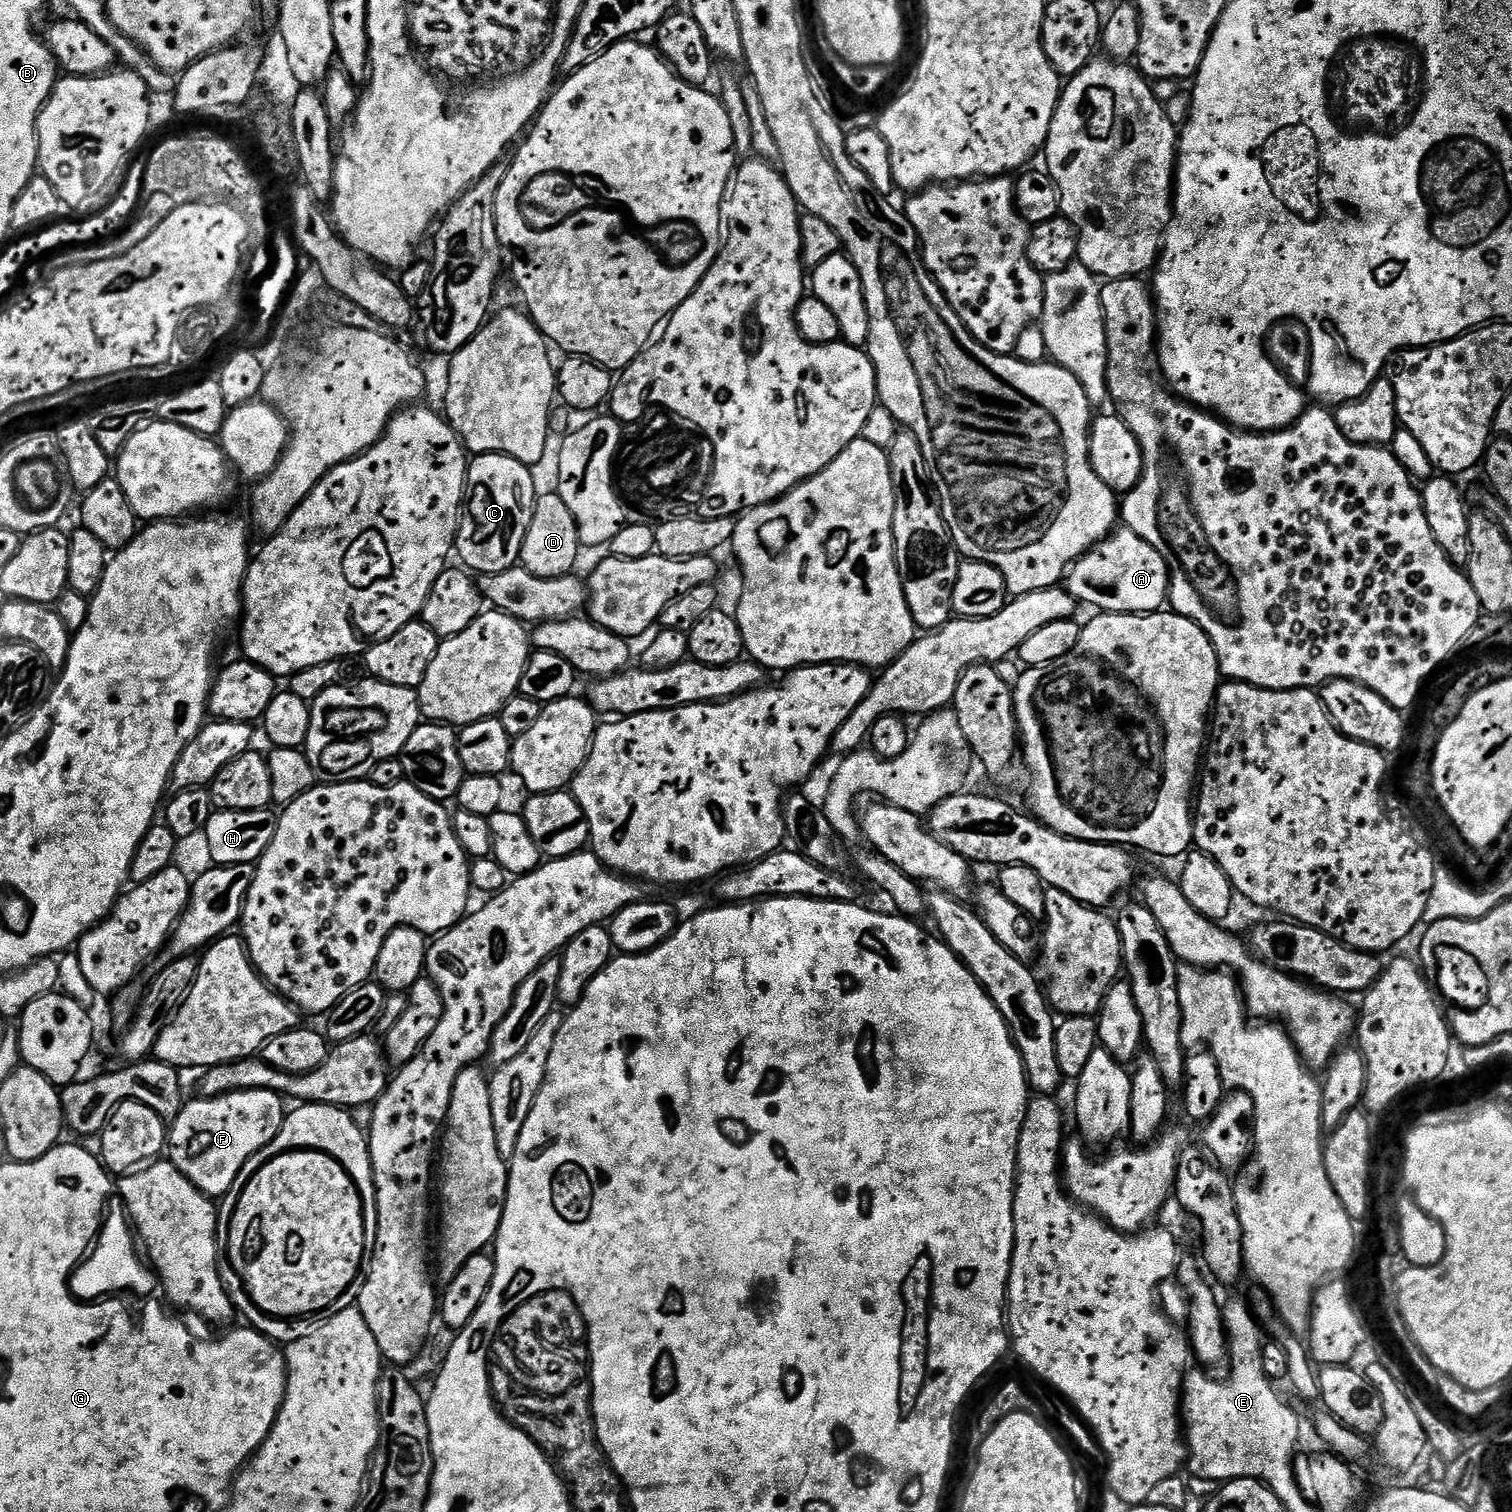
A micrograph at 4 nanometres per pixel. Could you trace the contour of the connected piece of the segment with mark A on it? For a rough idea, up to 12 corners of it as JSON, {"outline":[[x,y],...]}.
{"outline":[[1120,526],[1066,587],[1101,613],[1158,612],[1168,563]]}

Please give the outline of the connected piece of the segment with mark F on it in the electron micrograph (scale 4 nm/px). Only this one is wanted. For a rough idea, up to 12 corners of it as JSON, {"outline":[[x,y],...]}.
{"outline":[[261,1088],[196,1098],[167,1159],[207,1196],[274,1142],[285,1097]]}

